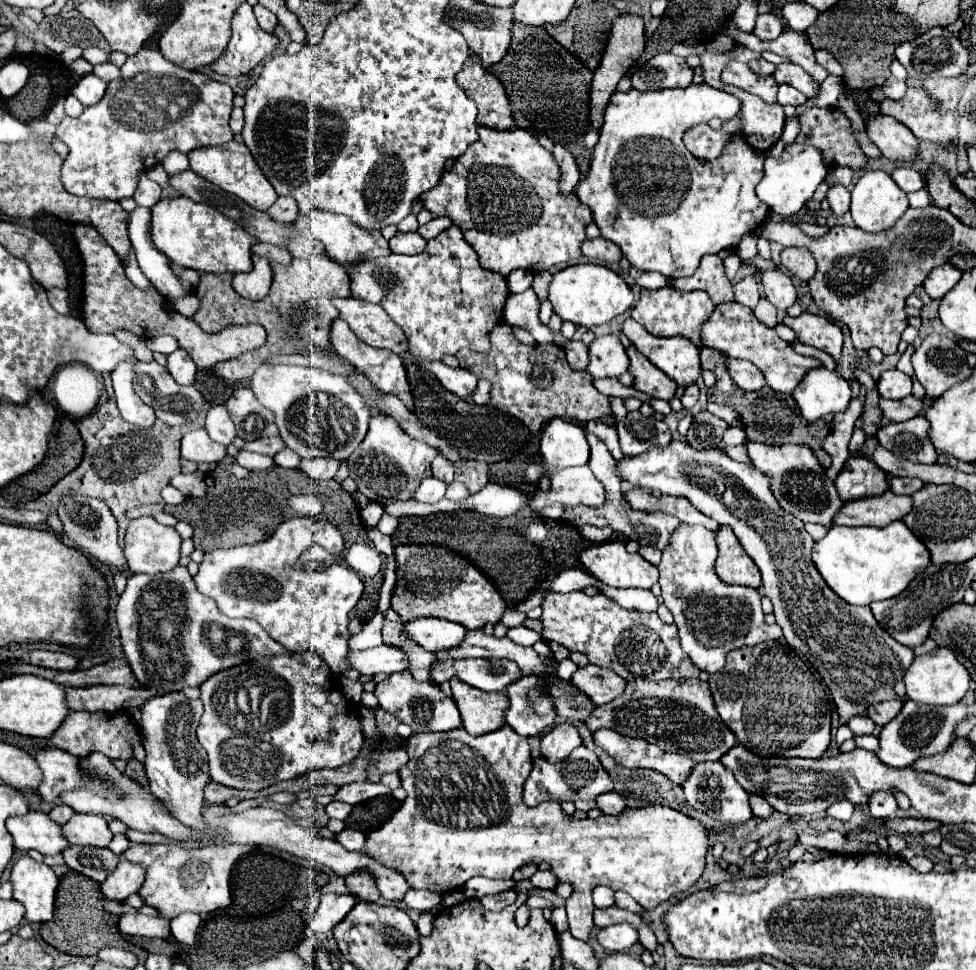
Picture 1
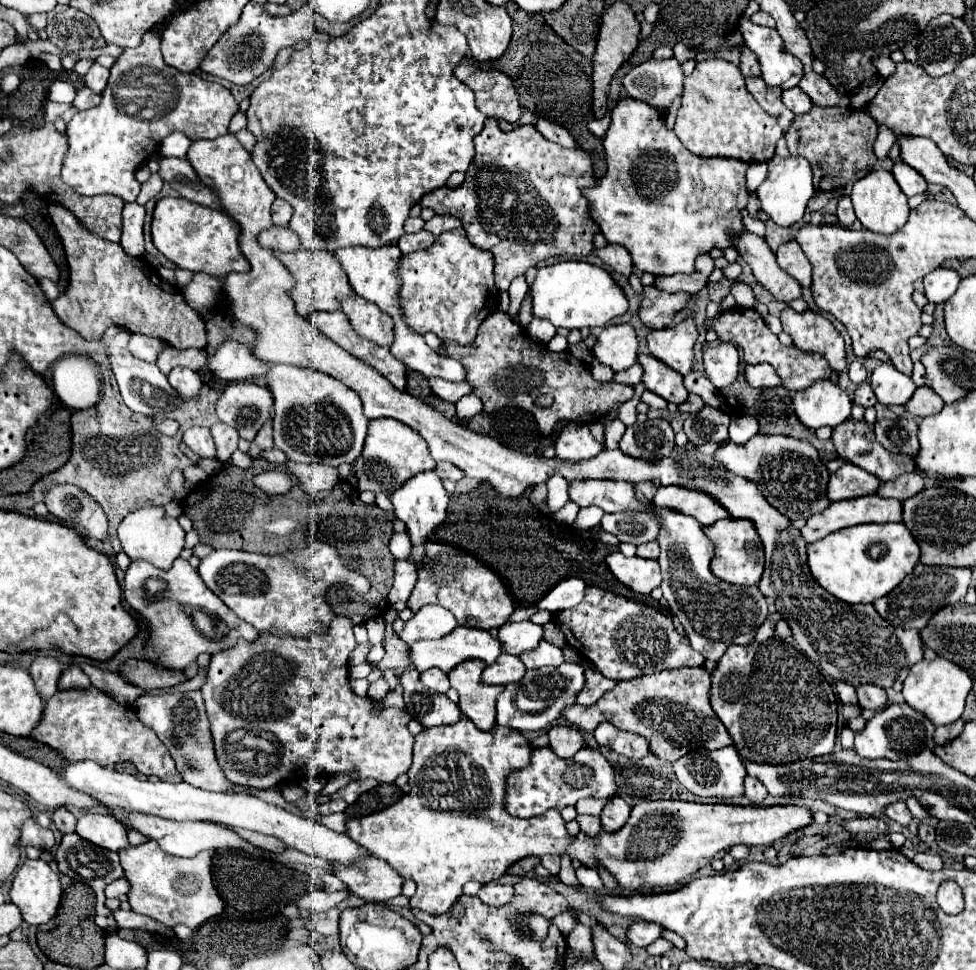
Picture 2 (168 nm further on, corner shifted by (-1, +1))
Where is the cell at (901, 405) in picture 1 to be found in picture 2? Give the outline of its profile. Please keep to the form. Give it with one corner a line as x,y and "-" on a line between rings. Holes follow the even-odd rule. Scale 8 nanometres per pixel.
917,387
917,391
913,393
913,397
909,399
909,403
905,405
909,413
919,415
919,417
927,417
927,415
935,415
943,409
943,399
931,389
931,387

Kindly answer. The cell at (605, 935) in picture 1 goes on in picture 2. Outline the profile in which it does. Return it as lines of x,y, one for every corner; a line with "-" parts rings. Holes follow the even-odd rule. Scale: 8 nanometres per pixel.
637,921
633,923
629,929
627,929
627,935
629,935
629,943
631,945
637,945
637,947
647,947
651,945
653,941
657,941
663,933
663,927
661,925
655,925
655,923
647,923
647,921

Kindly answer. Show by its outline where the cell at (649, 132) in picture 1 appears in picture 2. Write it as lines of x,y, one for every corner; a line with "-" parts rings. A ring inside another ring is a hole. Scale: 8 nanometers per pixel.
631,97
621,99
613,109
613,123
603,139
607,155
607,173
599,179
597,187
583,189
589,201
589,215
599,225
601,233
609,243
623,245
639,271
651,275
675,275
693,273
695,257
699,253
709,253
711,247
725,249
731,245
729,229
743,229
741,209
747,207
747,187
745,171
749,165
741,161
717,159
717,157
697,157
683,147
675,137
675,131
665,127
665,119
657,117
649,105
643,101
633,101

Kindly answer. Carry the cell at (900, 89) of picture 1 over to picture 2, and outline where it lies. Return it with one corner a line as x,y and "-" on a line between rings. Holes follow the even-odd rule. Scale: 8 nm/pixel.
873,57
873,63
875,63
879,75
885,79
895,71
895,63
891,61
891,57

